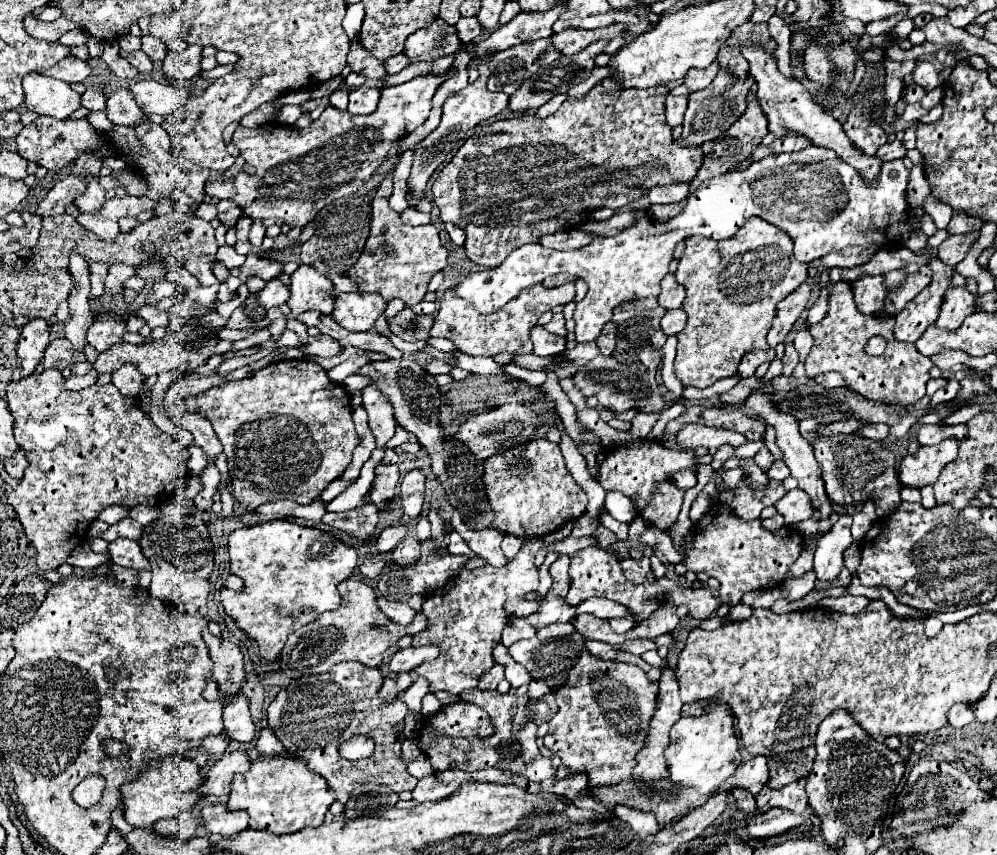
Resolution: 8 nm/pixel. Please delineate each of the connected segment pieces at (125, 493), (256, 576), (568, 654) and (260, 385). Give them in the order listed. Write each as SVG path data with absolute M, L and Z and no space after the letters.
M47 369L43 371L39 377L35 375L29 375L29 377L23 377L19 381L11 381L7 385L7 407L15 419L15 427L13 427L13 435L15 435L15 441L17 445L27 453L27 459L29 459L29 467L25 469L25 477L21 479L21 483L9 493L9 505L17 511L19 515L19 521L25 529L25 535L29 539L29 543L37 549L37 565L41 571L47 571L47 569L55 569L57 565L63 565L67 555L83 541L83 535L89 527L91 521L97 519L99 511L109 507L109 505L123 505L123 507L137 507L141 503L145 505L159 505L163 503L163 499L177 491L179 487L183 487L183 483L187 481L189 477L189 471L187 471L187 461L189 461L189 451L181 445L181 443L175 443L173 437L169 433L163 433L139 407L139 401L135 397L123 397L115 385L91 385L87 389L81 389L81 391L67 391L61 387L61 375L57 369Z
M287 519L235 529L229 535L229 557L231 573L241 577L245 587L241 593L221 597L221 603L225 613L257 641L261 657L269 661L279 657L293 631L341 605L337 583L353 573L359 559L357 549L349 547L333 533L303 527Z
M573 633L563 641L541 643L537 637L517 641L509 647L509 655L521 663L537 681L545 681L551 689L565 683L569 669L575 665L577 655L585 649L583 637Z
M307 359L271 363L247 379L229 381L221 387L187 397L185 405L189 411L211 421L229 461L233 497L249 509L257 509L263 503L279 499L291 499L301 505L311 503L331 481L341 477L345 467L351 463L353 447L359 443L351 419L351 395L343 385L329 381L319 363Z

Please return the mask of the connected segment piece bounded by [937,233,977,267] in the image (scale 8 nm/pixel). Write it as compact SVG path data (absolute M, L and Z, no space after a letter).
M971 233L971 235L949 235L949 237L939 245L937 257L939 257L943 263L955 267L955 265L965 257L967 249L971 247L971 243L973 243L975 239L977 239L977 233Z

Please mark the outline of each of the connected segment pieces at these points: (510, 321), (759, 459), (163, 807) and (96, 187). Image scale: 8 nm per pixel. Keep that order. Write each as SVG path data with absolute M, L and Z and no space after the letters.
M465 275L457 277L447 285L447 291L443 293L441 297L441 303L439 303L439 309L437 309L437 315L435 315L435 323L433 323L433 329L431 329L431 337L445 337L449 341L455 343L455 347L467 355L497 355L497 353L531 353L533 345L529 341L529 327L533 327L537 323L537 319L553 309L555 305L563 305L563 303L569 303L573 301L573 295L575 295L575 287L573 283L567 283L567 285L561 285L561 287L553 287L553 289L545 289L541 283L521 291L517 295L517 299L509 301L501 311L495 311L493 315L479 315L471 303L465 303L463 299L457 299L451 289L461 281L465 279Z
M763 447L761 451L757 451L757 455L753 457L753 461L761 467L761 471L769 471L769 467L771 467L771 463L773 463L775 459L773 459L773 455L769 453L769 449Z
M171 755L165 757L161 763L151 763L137 781L131 781L121 787L121 801L123 801L123 813L125 819L133 827L151 829L153 823L159 819L173 819L177 813L191 809L195 803L199 803L203 797L197 793L197 787L203 783L199 767L183 757L183 755Z
M89 179L85 193L75 199L75 205L81 213L97 213L103 209L103 203L105 203L105 189L97 183L97 179Z

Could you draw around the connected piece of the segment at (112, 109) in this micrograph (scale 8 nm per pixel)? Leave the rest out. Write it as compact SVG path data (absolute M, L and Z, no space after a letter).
M119 87L107 101L107 117L115 125L137 125L143 117L143 111L137 107L135 97L129 89Z

